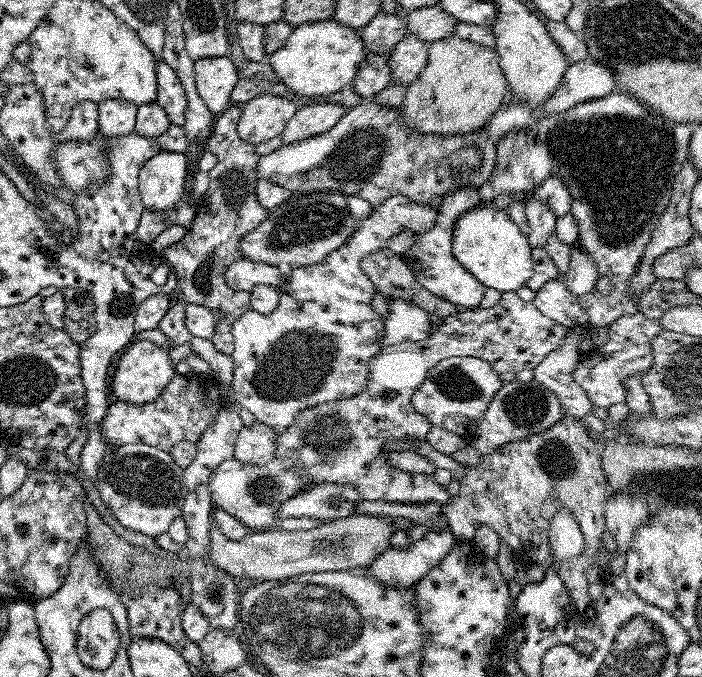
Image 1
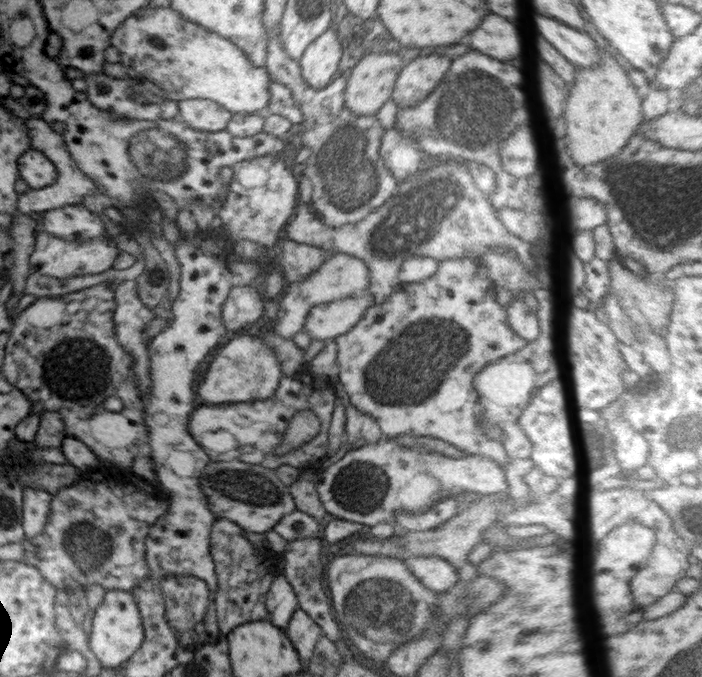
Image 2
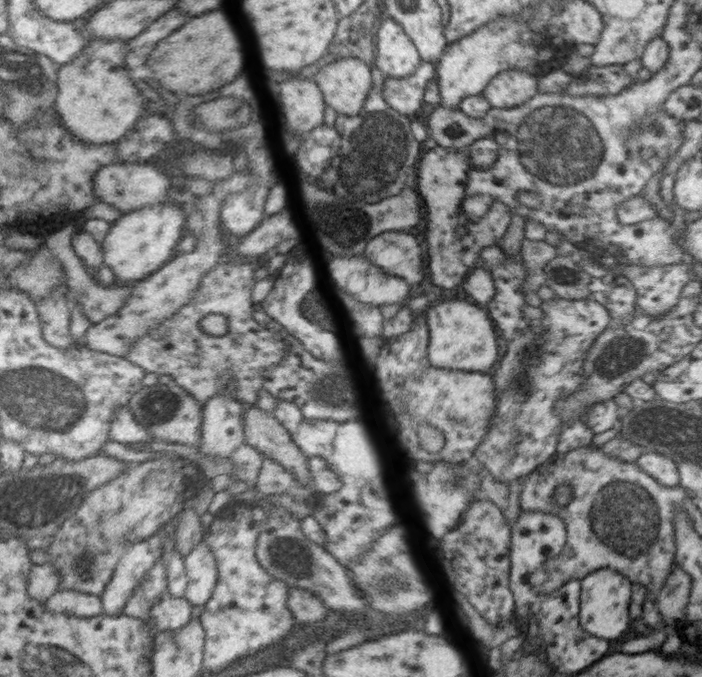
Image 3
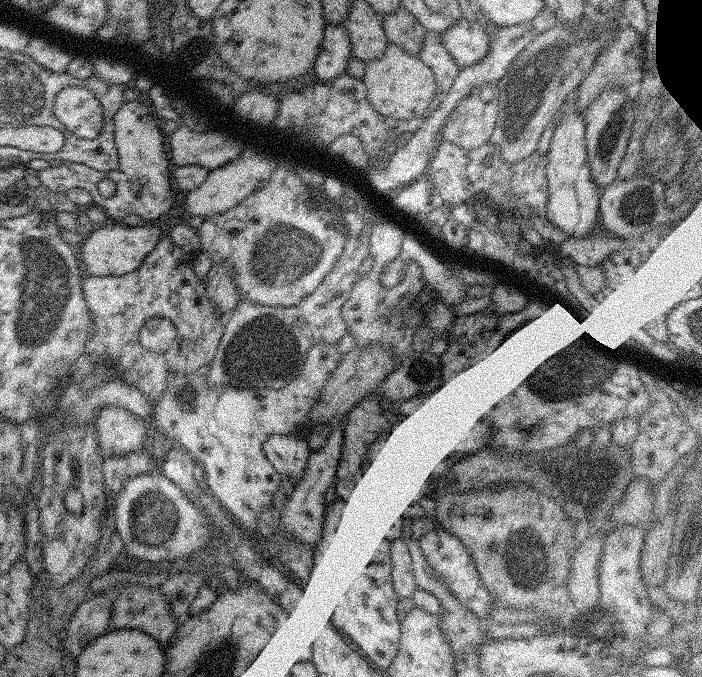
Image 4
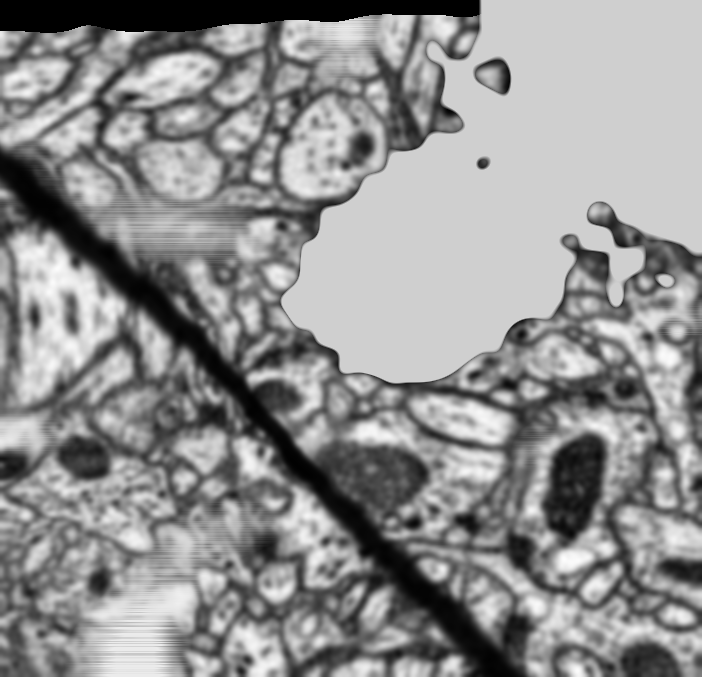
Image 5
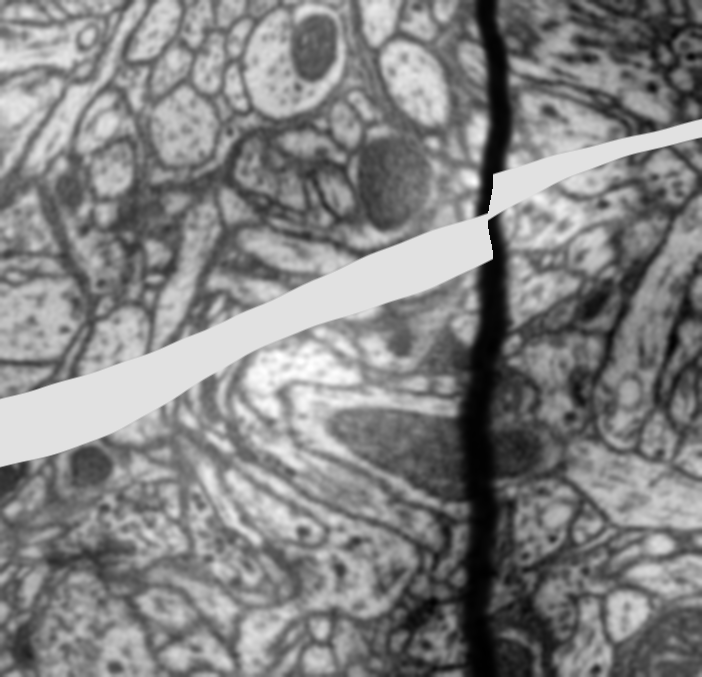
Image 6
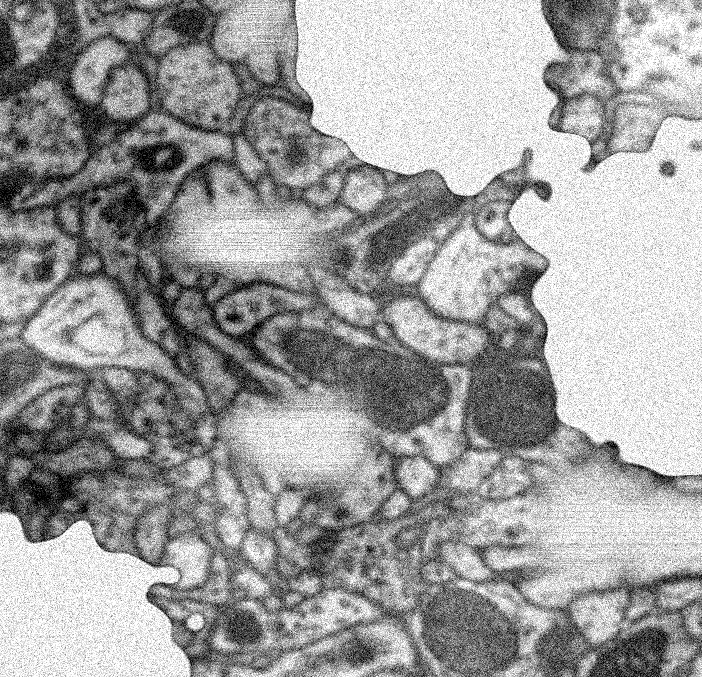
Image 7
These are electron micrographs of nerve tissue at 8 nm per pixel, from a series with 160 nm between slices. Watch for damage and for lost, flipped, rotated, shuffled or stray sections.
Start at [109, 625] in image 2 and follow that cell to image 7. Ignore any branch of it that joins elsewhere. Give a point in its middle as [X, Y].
[597, 617]

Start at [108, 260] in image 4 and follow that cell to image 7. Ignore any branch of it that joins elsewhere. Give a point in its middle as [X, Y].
[410, 320]

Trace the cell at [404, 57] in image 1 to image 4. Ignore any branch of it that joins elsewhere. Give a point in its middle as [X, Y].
[366, 34]

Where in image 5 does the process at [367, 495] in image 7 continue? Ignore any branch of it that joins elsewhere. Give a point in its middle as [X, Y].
[665, 665]

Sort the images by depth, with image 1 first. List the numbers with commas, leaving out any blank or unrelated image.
1, 2, 3, 4, 5, 6, 7

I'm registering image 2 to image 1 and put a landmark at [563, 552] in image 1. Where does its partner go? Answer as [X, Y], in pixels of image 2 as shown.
[626, 566]

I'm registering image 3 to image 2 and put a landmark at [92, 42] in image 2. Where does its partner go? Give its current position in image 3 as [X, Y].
[613, 32]

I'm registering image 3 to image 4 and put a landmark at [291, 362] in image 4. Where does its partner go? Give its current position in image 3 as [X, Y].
[306, 396]

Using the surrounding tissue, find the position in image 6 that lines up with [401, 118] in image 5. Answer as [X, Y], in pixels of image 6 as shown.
[360, 8]

